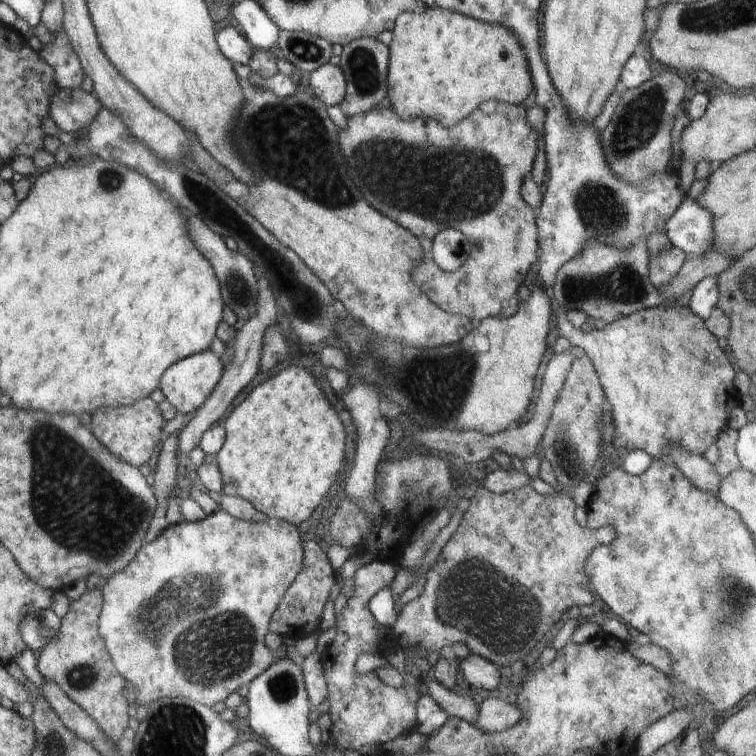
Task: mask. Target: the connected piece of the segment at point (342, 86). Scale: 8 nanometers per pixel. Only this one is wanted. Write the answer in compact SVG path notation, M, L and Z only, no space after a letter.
M329 62L312 72L310 86L313 94L326 106L336 106L346 96L346 78L339 66Z

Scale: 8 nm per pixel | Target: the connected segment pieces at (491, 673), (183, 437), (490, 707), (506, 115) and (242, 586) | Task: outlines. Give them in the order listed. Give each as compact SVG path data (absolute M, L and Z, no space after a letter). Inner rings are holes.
M470 653L466 658L459 659L459 661L458 668L462 670L466 682L483 690L497 688L498 674L489 660Z
M262 276L258 279L260 289L258 290L258 298L256 298L256 311L254 316L250 316L250 320L246 322L236 331L236 338L234 338L234 348L232 348L232 356L228 360L228 364L223 367L223 373L220 377L220 382L216 384L216 388L212 390L212 394L206 398L206 402L195 410L190 415L190 420L187 422L181 431L178 432L178 452L177 458L189 456L190 452L200 444L202 434L208 430L212 425L218 422L218 419L226 412L226 408L234 402L234 398L254 380L254 376L260 371L260 352L262 352L262 342L264 342L264 334L266 334L270 324L277 321L276 296L272 294L270 284L261 281Z
M491 697L480 704L474 726L483 733L493 736L518 724L520 718L522 718L522 710L518 706Z
M487 100L456 126L446 128L430 118L402 120L385 103L366 113L348 116L345 128L337 129L338 146L346 162L348 176L354 181L354 186L360 189L364 200L380 214L412 232L420 242L424 264L412 270L412 280L416 286L442 310L471 319L475 325L484 318L508 318L516 314L520 302L518 288L530 266L536 262L539 249L536 210L524 202L521 194L522 180L531 174L536 152L539 151L536 130L528 124L524 106ZM438 228L460 230L468 238L471 247L468 260L454 276L433 262L430 248Z
M222 509L206 515L202 520L168 525L154 542L144 543L144 546L136 552L136 558L124 570L120 570L118 574L109 578L101 590L103 603L98 621L98 632L120 676L123 676L126 682L132 682L144 700L154 700L160 696L186 697L209 707L214 706L216 702L224 702L241 686L250 684L277 660L274 654L271 654L270 647L266 646L265 636L268 634L274 611L278 608L286 590L294 582L296 575L302 570L304 560L302 540L299 527L291 525L286 520L268 517L266 522L250 522L250 520L240 520L240 518L230 516Z

